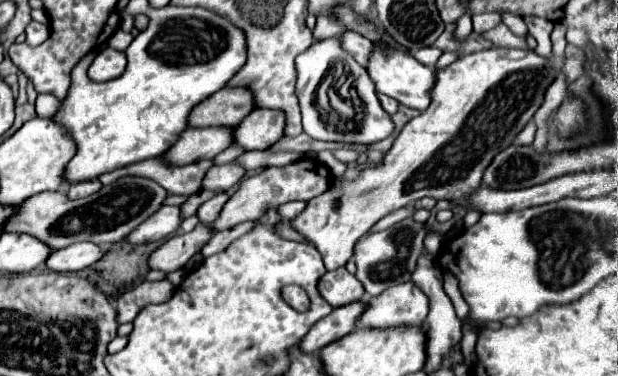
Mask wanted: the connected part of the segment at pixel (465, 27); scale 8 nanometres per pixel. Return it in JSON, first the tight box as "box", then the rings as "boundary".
{"box":[454,16,472,40],"boundary":[[[462,16],[456,22],[456,30],[454,30],[454,40],[464,40],[472,34],[472,18],[470,16]]]}

